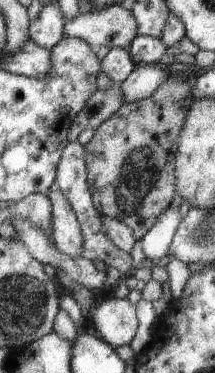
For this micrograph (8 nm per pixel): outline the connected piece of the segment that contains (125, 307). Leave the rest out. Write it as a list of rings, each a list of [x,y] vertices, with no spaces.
[[[101,296],[99,304],[89,312],[89,318],[101,339],[112,347],[132,344],[138,318],[135,305],[128,298]]]

